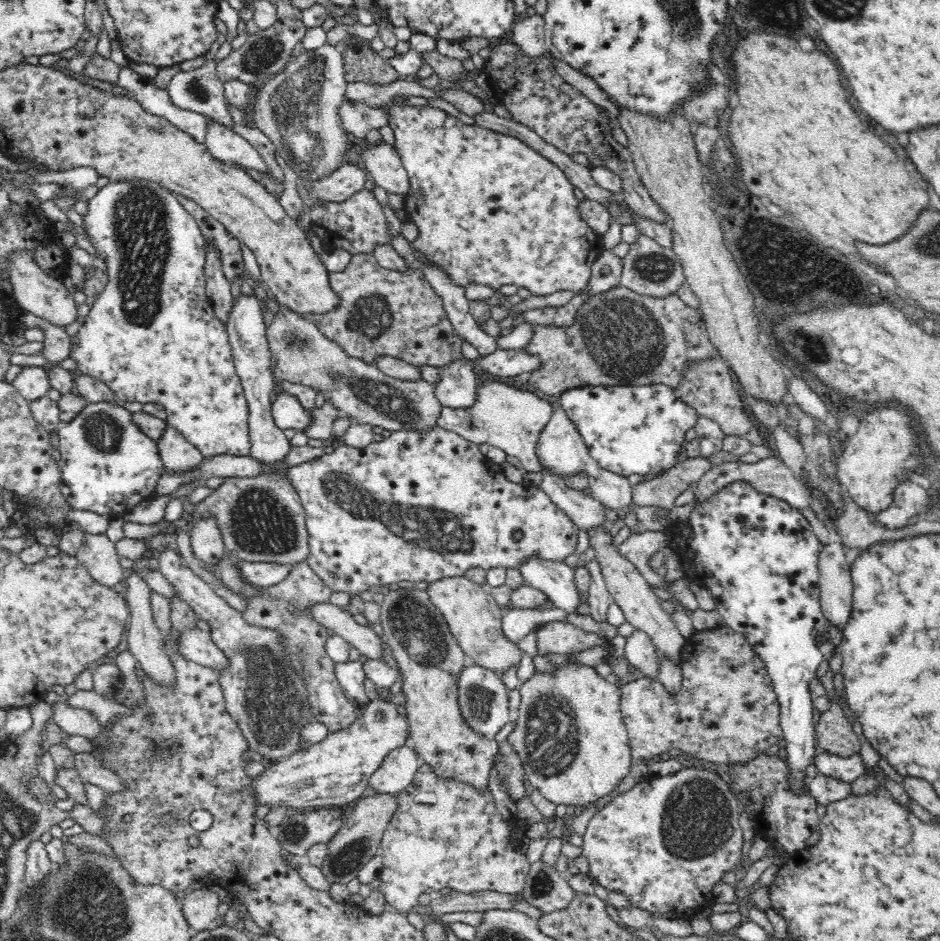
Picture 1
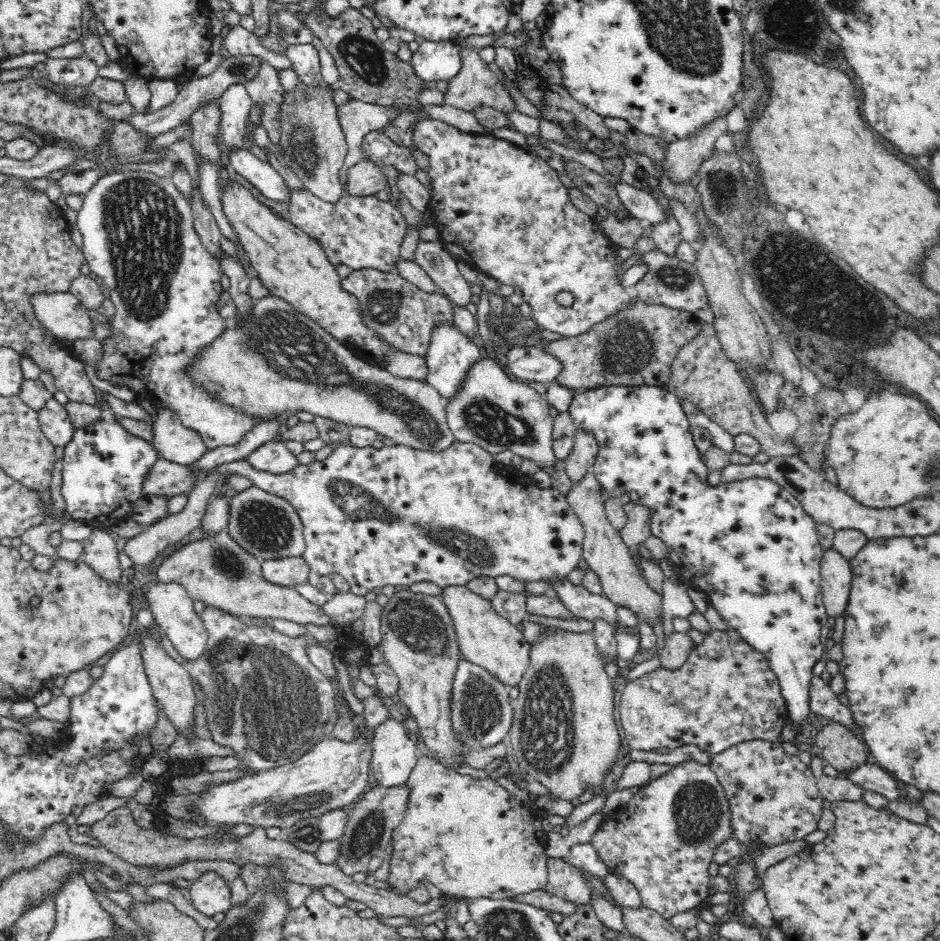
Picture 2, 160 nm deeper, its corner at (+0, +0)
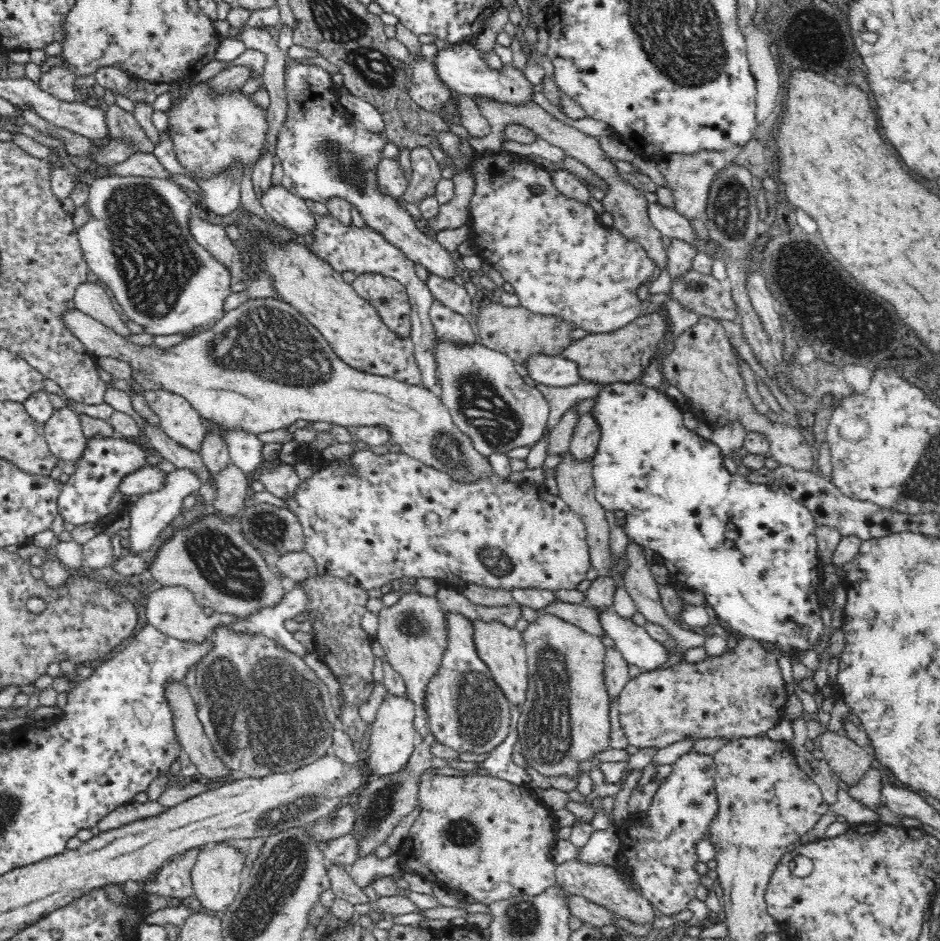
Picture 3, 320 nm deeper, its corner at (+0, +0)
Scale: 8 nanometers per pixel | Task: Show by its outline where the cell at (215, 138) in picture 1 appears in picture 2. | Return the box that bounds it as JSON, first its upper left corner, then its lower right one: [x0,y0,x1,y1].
[230,149,291,208]

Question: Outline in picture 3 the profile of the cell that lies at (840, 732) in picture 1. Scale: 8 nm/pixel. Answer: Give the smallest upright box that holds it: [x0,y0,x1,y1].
[817,730,871,787]

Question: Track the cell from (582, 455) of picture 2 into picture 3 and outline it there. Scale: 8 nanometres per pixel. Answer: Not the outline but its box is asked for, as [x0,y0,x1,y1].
[569,412,601,460]

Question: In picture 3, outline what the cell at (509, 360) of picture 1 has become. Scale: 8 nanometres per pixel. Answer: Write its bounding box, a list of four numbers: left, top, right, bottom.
[525,355,584,387]

